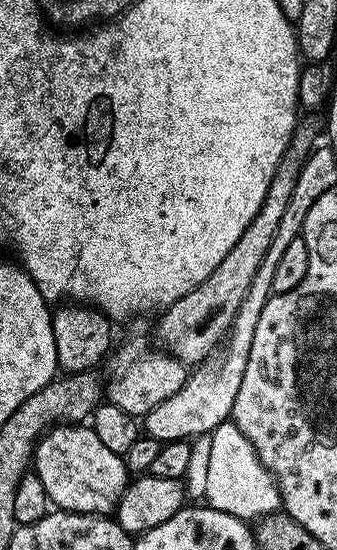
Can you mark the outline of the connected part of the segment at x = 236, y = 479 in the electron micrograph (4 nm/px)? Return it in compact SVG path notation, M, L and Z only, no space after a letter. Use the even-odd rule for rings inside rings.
M231 427L229 431L230 440L215 438L212 442L205 503L224 514L232 514L236 519L247 522L277 513L282 508L282 495L278 493L278 483L262 465L258 451L245 434L236 427Z

